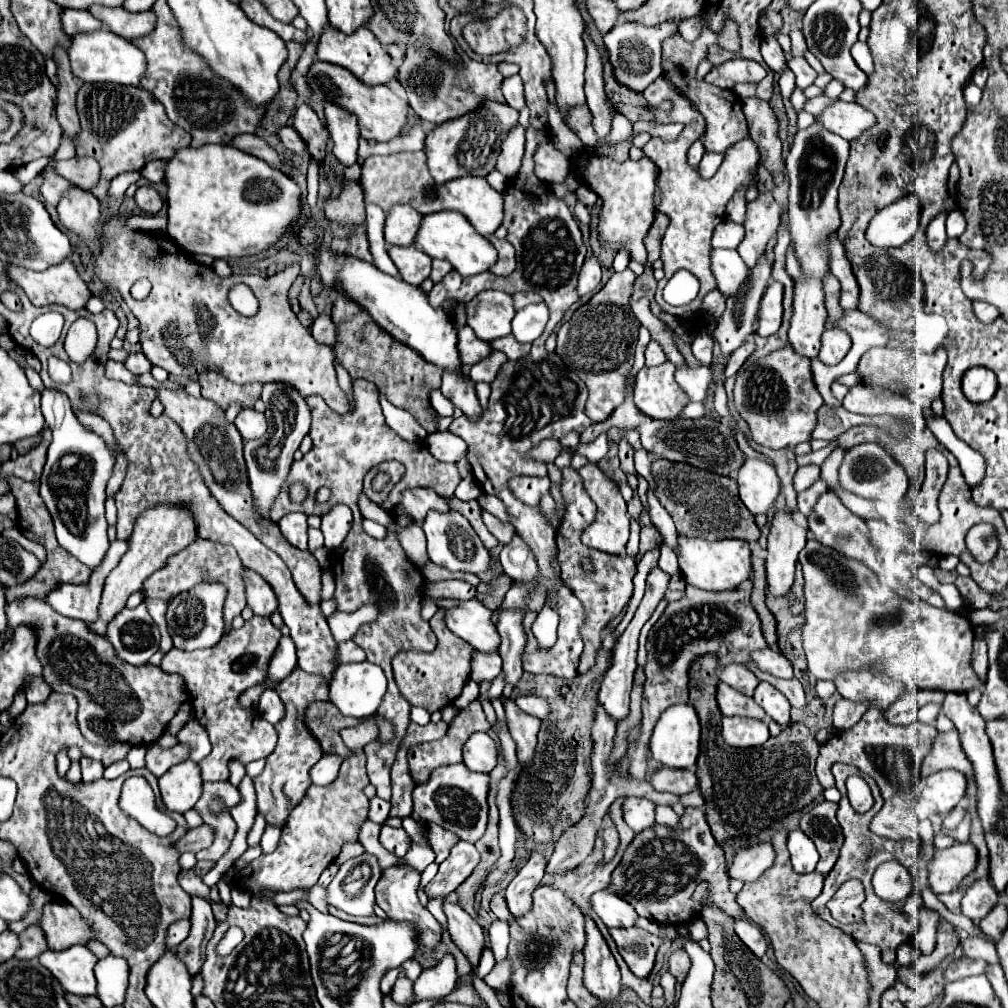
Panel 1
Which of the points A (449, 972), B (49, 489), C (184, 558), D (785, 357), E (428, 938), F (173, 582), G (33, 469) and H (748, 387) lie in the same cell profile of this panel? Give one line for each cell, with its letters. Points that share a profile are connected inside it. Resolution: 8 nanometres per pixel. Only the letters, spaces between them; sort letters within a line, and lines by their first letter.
A
B
C F
D H
E
G

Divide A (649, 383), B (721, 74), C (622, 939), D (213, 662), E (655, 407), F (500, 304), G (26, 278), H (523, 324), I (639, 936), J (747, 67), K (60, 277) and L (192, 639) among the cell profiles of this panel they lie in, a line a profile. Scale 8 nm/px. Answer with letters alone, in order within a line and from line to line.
A E
B J
C I
D
F
G K
H
L

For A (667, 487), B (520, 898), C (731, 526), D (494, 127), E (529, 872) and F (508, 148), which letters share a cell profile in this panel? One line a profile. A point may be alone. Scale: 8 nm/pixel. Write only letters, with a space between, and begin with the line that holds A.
A C
B E
D
F

